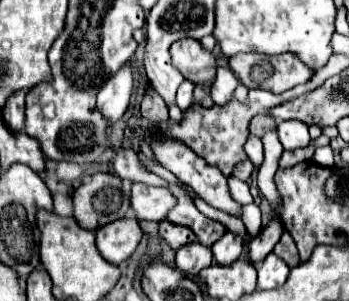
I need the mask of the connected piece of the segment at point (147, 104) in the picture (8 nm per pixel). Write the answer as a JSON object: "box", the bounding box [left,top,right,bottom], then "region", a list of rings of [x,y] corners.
{"box":[141,85,167,121],"region":[[[149,85],[145,89],[143,101],[141,101],[141,115],[151,119],[151,121],[165,121],[167,119],[167,107],[165,101],[161,99],[161,95],[153,89],[153,85]]]}

